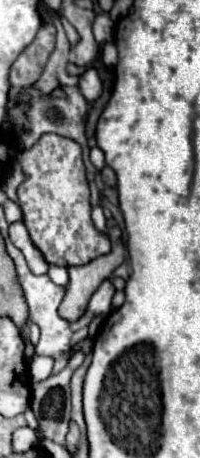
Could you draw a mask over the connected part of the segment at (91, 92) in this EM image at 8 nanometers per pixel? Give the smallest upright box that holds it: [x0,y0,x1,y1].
[79,69,101,103]

